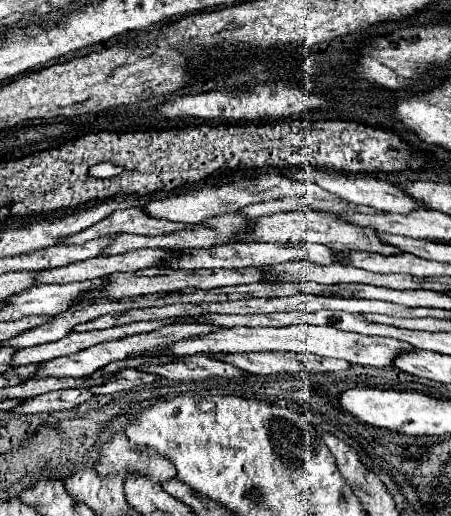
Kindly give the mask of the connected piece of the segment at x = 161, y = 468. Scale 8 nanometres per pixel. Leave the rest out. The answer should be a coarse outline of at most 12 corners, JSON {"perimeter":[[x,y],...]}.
{"perimeter":[[115,435],[95,463],[97,473],[137,473],[165,483],[175,467],[155,451],[135,451]]}

